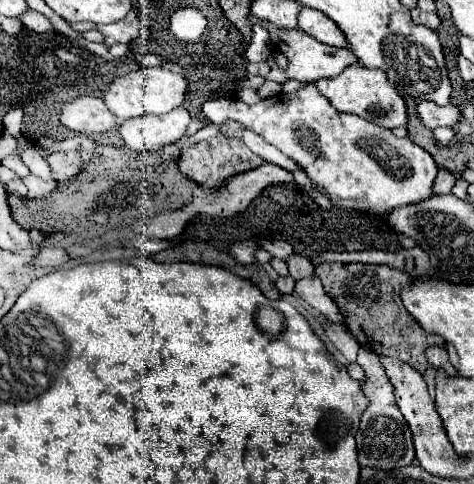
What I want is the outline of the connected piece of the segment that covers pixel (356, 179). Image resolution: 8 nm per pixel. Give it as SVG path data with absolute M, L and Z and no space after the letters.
M305 83L293 93L261 99L255 105L245 105L237 99L205 101L203 113L215 125L235 119L259 133L267 143L291 157L307 177L325 191L335 207L389 215L403 205L433 197L437 163L425 149L409 137L395 137L391 129L373 121L337 111L313 83Z

